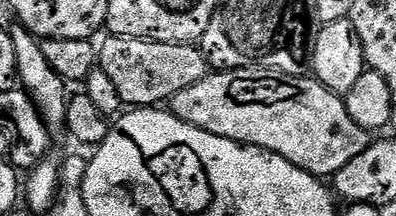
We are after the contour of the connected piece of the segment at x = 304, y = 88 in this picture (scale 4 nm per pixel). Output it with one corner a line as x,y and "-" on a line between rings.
272,69
208,72
193,87
170,97
169,111
201,131
281,155
320,179
333,177
371,142
370,132
350,119
342,96
328,91
313,77
290,77

